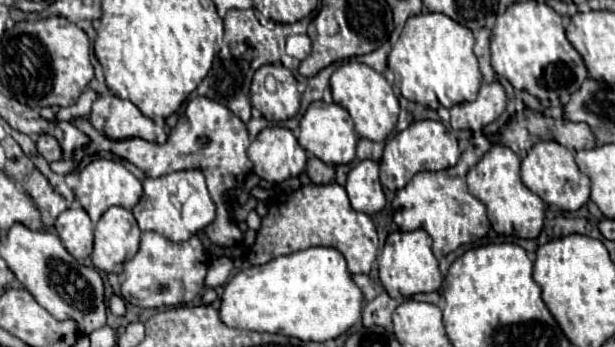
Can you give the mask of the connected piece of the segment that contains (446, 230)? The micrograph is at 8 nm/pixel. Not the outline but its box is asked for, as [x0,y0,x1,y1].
[392,136,492,258]

